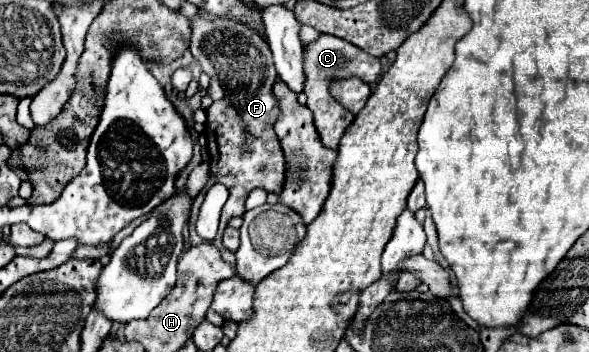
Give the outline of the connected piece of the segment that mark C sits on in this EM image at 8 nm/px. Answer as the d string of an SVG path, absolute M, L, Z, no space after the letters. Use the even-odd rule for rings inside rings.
M319 35L315 41L303 45L303 69L305 69L305 77L307 77L303 91L307 95L307 107L313 111L317 133L325 147L337 149L345 129L353 123L355 115L349 113L345 107L341 107L339 101L333 99L333 95L329 93L329 87L331 87L333 79L339 79L339 77L343 77L343 79L359 77L361 81L367 81L369 85L375 83L379 79L379 59L371 57L363 49L357 49L357 45L353 45L349 41L341 41L335 35Z

